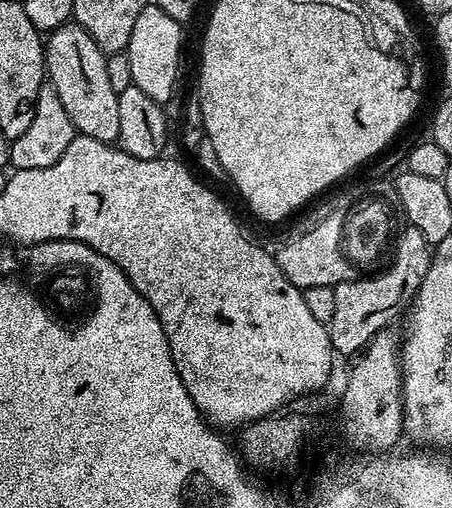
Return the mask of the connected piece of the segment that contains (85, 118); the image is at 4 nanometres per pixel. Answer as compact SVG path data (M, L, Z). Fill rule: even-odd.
M70 23L60 25L58 29L52 30L44 38L45 43L45 72L48 84L55 87L55 95L59 95L59 100L63 102L63 111L71 119L74 130L80 136L99 139L106 143L117 141L119 135L119 103L117 102L117 92L111 87L109 76L107 76L107 54L91 39L91 35L82 25Z

